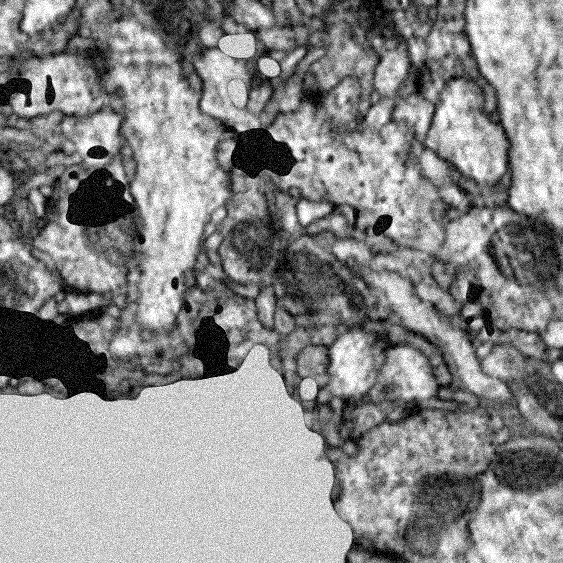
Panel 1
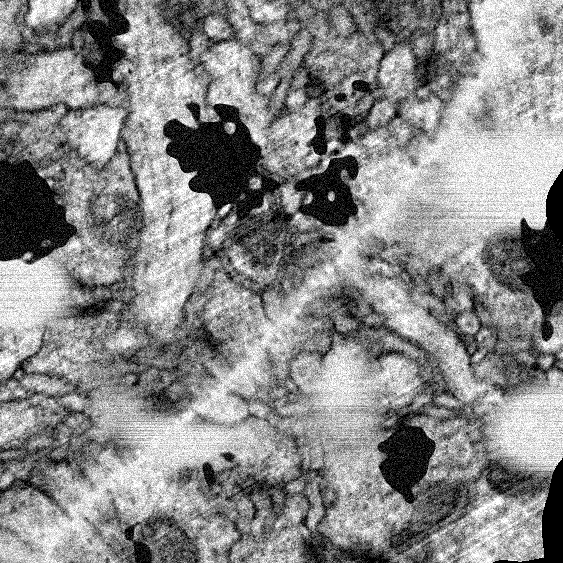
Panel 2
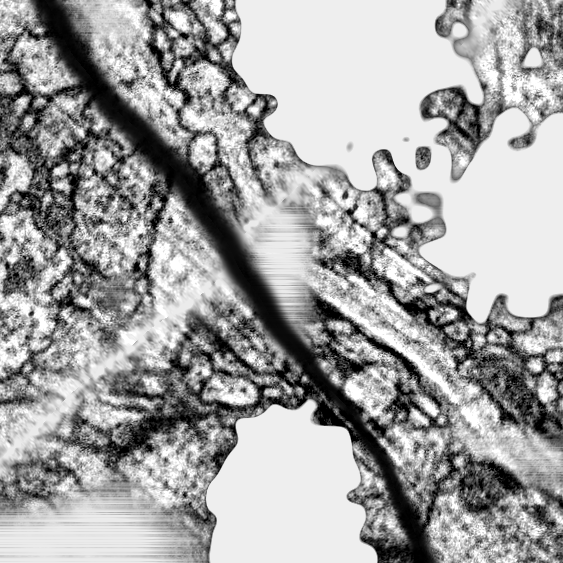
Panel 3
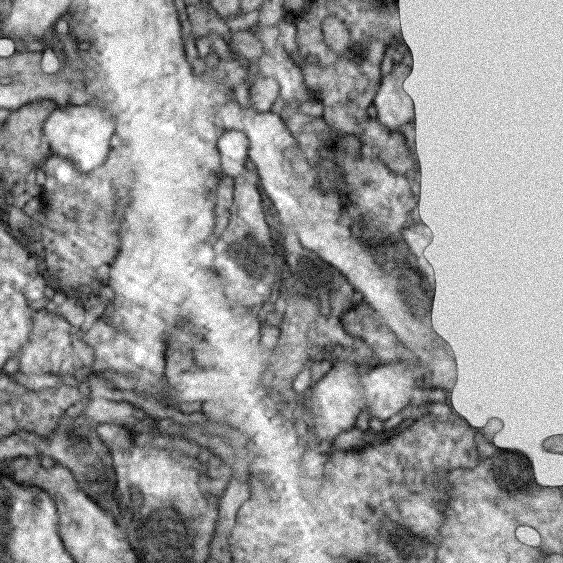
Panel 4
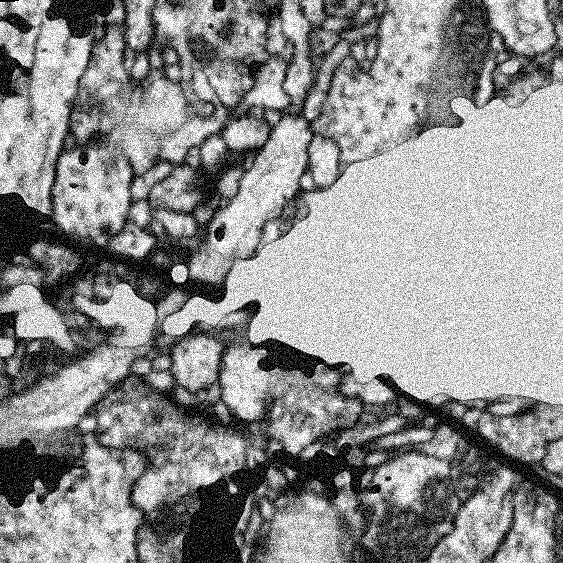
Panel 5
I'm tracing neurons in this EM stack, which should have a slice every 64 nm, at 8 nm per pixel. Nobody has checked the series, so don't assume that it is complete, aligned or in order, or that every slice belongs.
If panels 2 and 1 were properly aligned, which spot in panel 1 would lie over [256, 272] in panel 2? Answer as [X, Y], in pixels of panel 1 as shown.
[250, 279]

